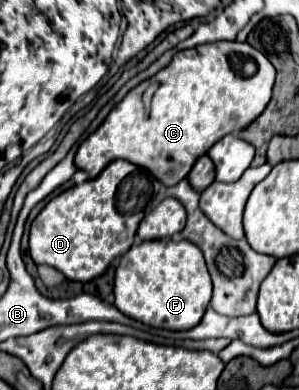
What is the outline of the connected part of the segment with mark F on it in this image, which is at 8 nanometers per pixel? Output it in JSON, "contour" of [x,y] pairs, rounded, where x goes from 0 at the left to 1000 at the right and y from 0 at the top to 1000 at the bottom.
{"contour":[[[505,615],[438,631],[385,692],[385,790],[512,841],[639,846],[686,805],[706,764],[706,713],[672,641],[639,621]]]}

